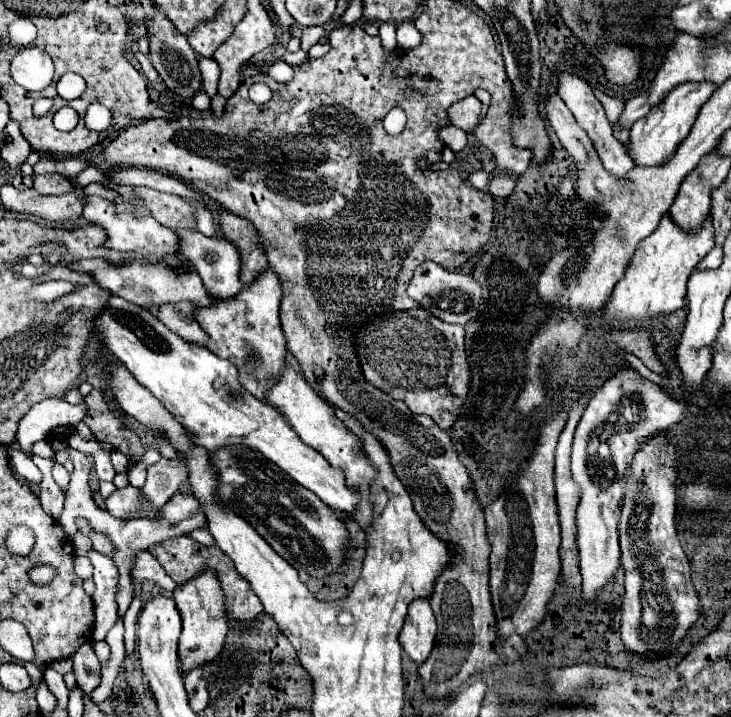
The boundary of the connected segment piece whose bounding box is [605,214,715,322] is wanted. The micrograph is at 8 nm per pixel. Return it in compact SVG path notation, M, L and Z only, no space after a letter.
M663 214L659 226L643 242L639 242L639 248L631 264L627 266L623 280L615 286L611 294L611 302L605 308L605 322L613 318L653 322L657 316L665 316L683 308L687 294L687 280L695 270L695 266L713 248L715 244L713 236L715 230L711 224L711 214L705 218L701 230L697 232L687 232L679 228L669 214Z

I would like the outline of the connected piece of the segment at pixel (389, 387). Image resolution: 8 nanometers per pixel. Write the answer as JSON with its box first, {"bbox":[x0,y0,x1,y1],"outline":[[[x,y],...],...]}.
{"bbox":[355,310,471,430],"outline":[[[403,310],[391,314],[387,320],[373,322],[373,328],[365,324],[359,330],[361,338],[357,338],[355,352],[359,354],[359,364],[363,368],[363,376],[369,384],[383,390],[391,398],[403,400],[411,412],[431,416],[439,428],[449,430],[453,422],[459,418],[463,402],[471,390],[471,372],[465,354],[465,330],[459,324],[447,324],[435,318],[427,310]]]}

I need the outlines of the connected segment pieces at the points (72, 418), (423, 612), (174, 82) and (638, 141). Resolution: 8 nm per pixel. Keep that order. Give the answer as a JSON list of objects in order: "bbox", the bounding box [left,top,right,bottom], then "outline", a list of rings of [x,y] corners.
[{"bbox":[17,398,87,456],"outline":[[[49,398],[37,402],[21,420],[17,430],[17,440],[27,456],[31,454],[31,446],[37,440],[47,438],[49,432],[53,432],[57,426],[75,426],[79,424],[87,414],[85,402],[73,406],[63,398]]]},{"bbox":[399,600,437,664],"outline":[[[415,600],[409,606],[409,614],[399,634],[401,648],[415,664],[423,664],[431,654],[431,648],[435,644],[435,634],[437,634],[437,624],[435,616],[431,614],[429,600]]]},{"bbox":[145,10,201,98],"outline":[[[155,10],[155,16],[145,20],[145,24],[149,30],[149,46],[151,46],[149,58],[155,66],[155,70],[159,72],[161,80],[177,96],[193,98],[201,90],[201,70],[199,70],[195,50],[189,46],[187,38],[175,26],[171,26],[171,22],[167,22],[167,18],[163,18],[163,14],[159,14],[159,10]]]},{"bbox":[631,82,715,166],"outline":[[[683,82],[681,86],[675,86],[655,108],[649,110],[647,116],[643,116],[635,126],[631,126],[631,154],[635,158],[635,164],[639,166],[659,166],[661,162],[667,162],[671,154],[675,154],[681,140],[689,134],[693,128],[693,122],[701,110],[701,106],[709,100],[709,96],[715,92],[715,84],[711,82]]]}]

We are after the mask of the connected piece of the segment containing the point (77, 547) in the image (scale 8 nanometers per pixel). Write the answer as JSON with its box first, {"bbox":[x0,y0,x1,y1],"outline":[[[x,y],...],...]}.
{"bbox":[71,521,94,556],"outline":[[[87,521],[88,530],[86,533],[78,530],[72,537],[71,541],[73,542],[74,554],[76,556],[87,556],[89,550],[92,549],[92,542],[90,540],[90,534],[94,532],[94,529]]]}

